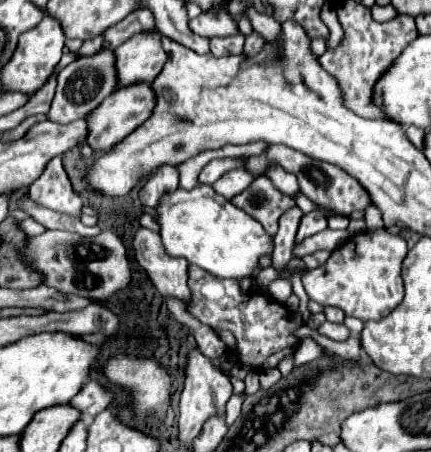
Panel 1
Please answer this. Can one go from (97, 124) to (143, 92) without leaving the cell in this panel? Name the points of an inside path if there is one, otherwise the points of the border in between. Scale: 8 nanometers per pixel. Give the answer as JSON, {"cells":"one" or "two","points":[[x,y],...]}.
{"cells":"one","points":[[129,95]]}

